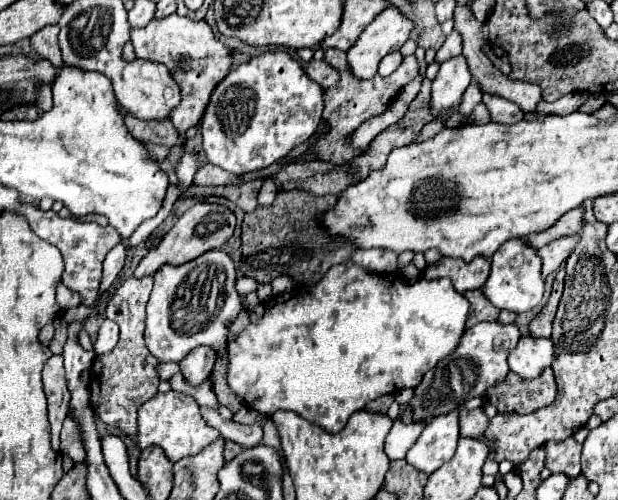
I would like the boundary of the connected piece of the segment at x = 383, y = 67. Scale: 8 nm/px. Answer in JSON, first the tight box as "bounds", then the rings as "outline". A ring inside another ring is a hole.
{"bounds":[378,52,404,76],"outline":[[[390,52],[390,54],[386,54],[386,58],[382,58],[382,62],[380,62],[378,74],[380,74],[380,76],[392,74],[392,72],[402,64],[402,60],[404,60],[404,56],[402,56],[400,52]]]}

